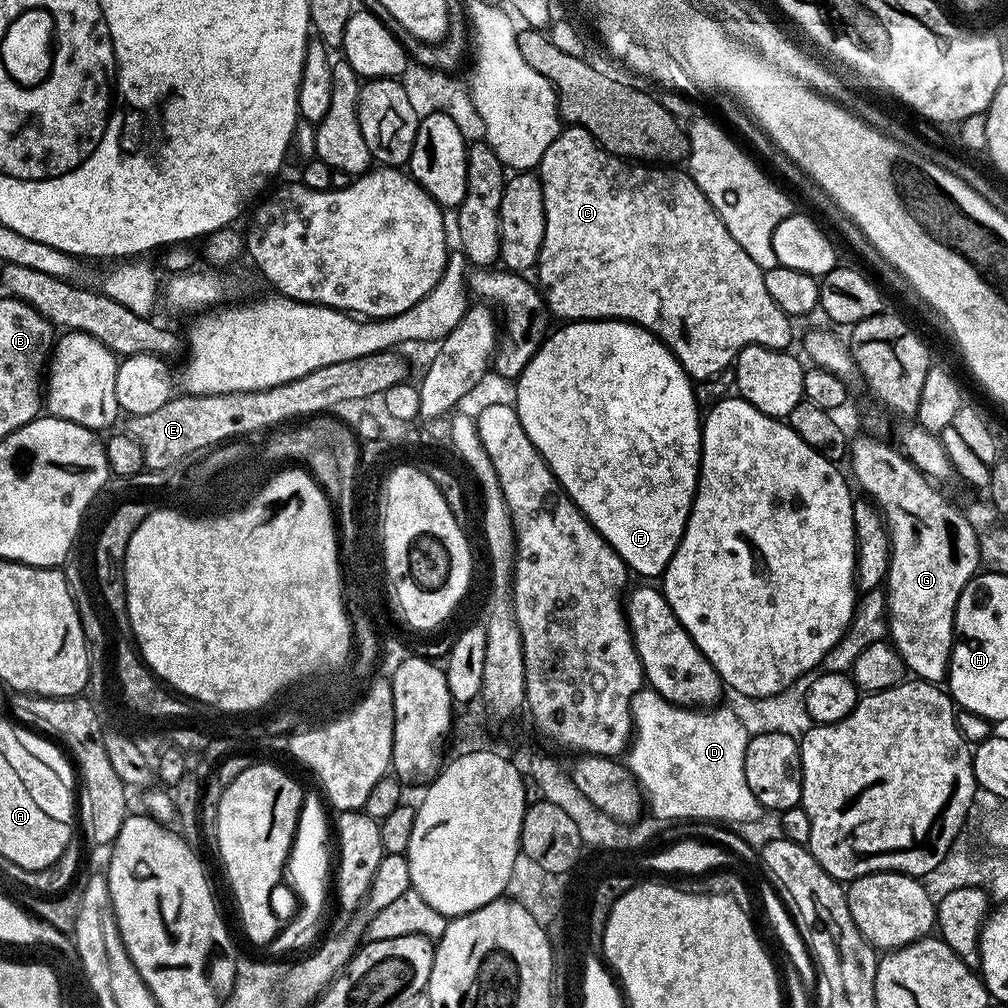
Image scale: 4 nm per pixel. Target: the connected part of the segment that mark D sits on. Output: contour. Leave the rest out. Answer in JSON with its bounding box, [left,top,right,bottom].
[626,686,762,826]

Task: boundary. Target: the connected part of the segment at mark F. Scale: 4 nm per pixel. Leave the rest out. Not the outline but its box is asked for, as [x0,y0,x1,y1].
[514,320,702,578]

